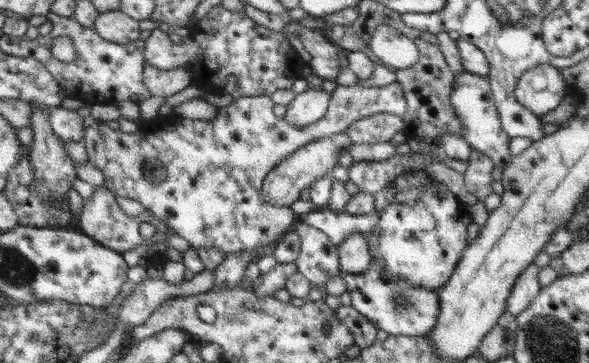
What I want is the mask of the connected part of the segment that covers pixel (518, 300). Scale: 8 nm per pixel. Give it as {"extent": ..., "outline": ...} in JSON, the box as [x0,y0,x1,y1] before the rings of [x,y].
{"extent":[505,264,542,317],"outline":[[[531,264],[522,271],[507,298],[505,312],[517,317],[537,297],[542,288],[537,276],[540,269],[536,264]]]}

